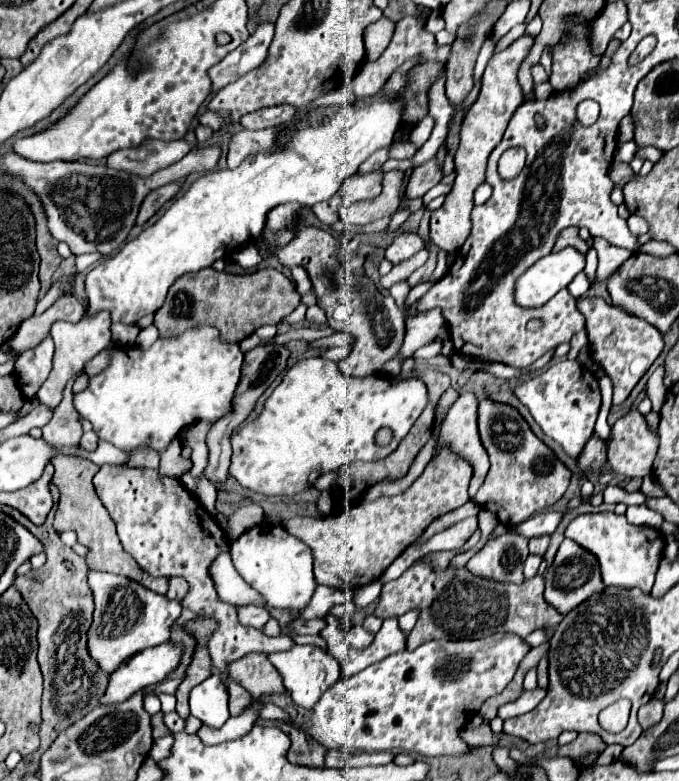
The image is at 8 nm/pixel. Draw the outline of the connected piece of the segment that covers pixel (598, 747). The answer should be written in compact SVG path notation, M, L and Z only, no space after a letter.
M578 733L578 737L572 743L562 745L558 749L558 755L570 757L574 761L574 759L586 757L590 753L602 753L604 749L606 749L606 743L602 741L602 737L598 737L594 733Z

